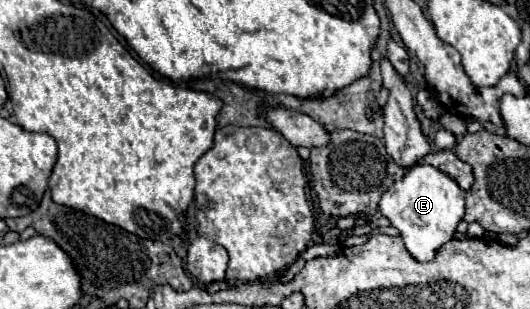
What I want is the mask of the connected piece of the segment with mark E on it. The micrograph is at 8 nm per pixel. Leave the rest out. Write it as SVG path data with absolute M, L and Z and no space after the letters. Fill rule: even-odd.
M414 165L382 195L378 209L400 231L406 251L416 261L432 261L436 251L454 239L456 227L464 217L464 191L438 169Z

